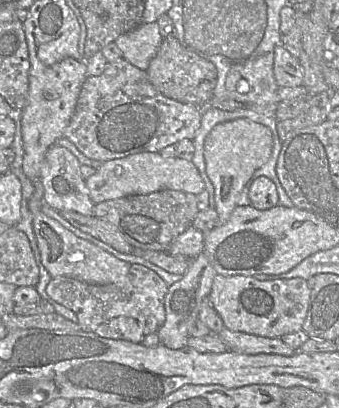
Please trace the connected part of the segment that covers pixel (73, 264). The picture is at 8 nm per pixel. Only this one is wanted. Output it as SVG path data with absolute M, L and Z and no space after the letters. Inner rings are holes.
M40 180L34 183L34 193L28 200L28 208L33 215L33 229L36 236L42 262L52 278L59 276L72 277L90 284L106 285L123 279L131 264L118 259L96 244L76 236L55 219L42 211L43 186Z

